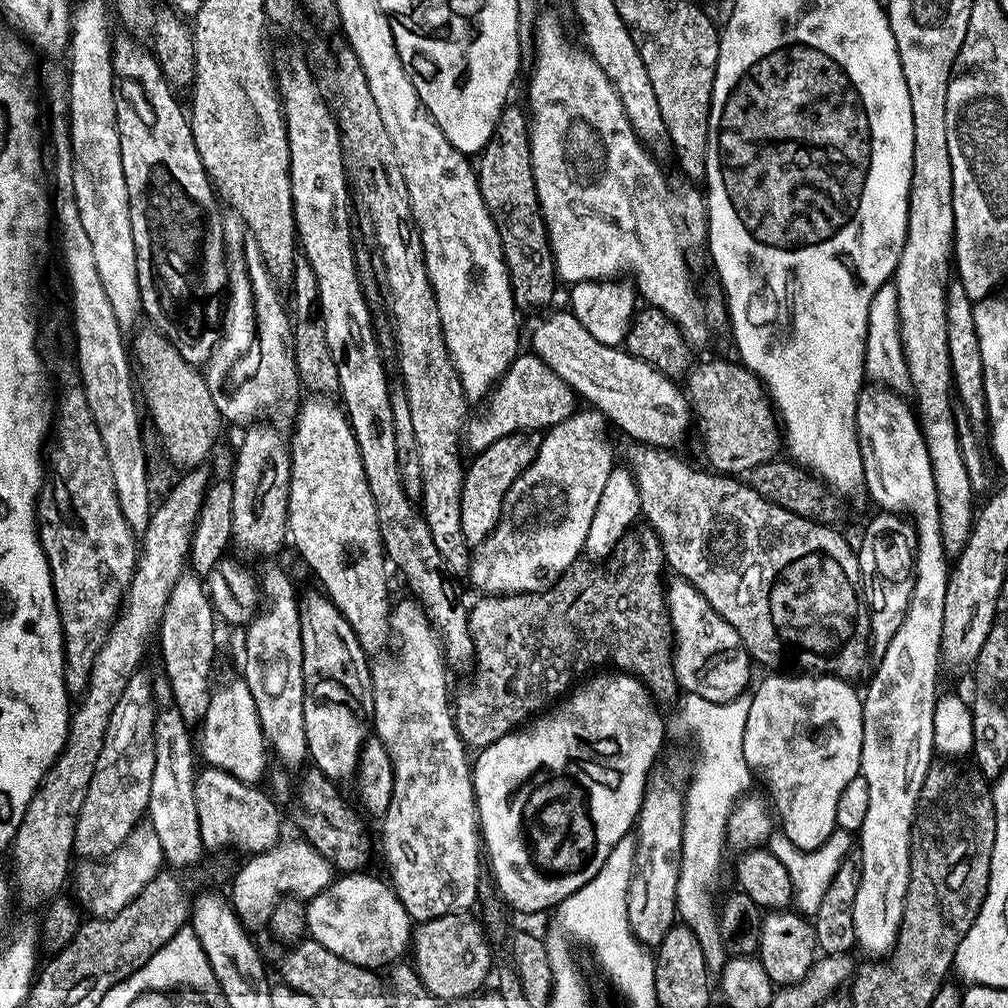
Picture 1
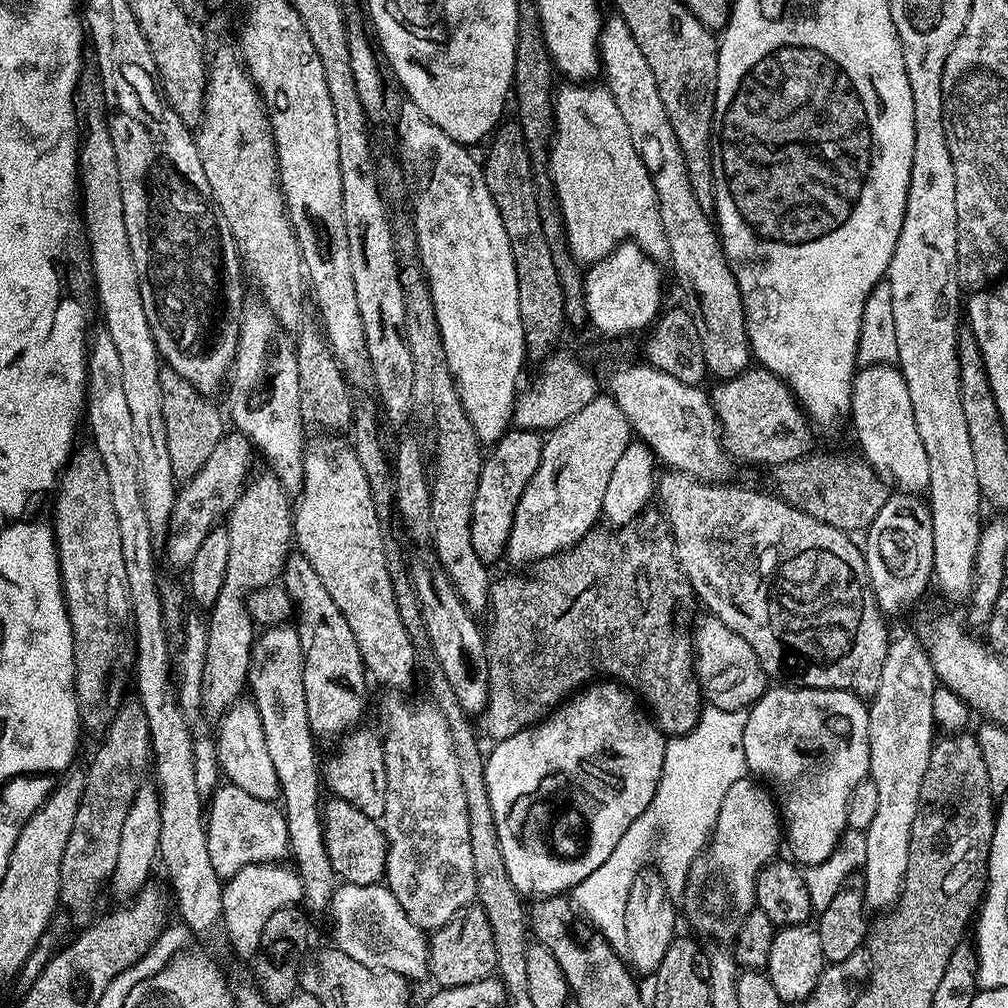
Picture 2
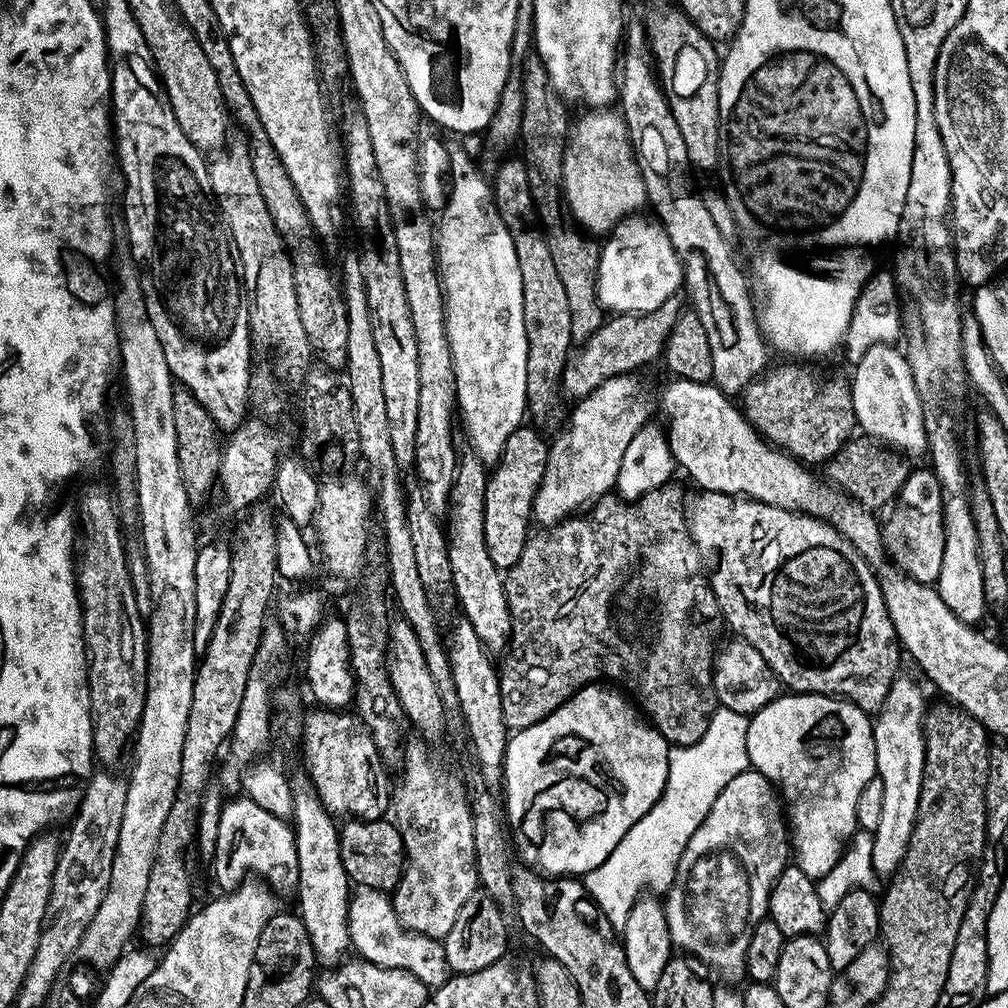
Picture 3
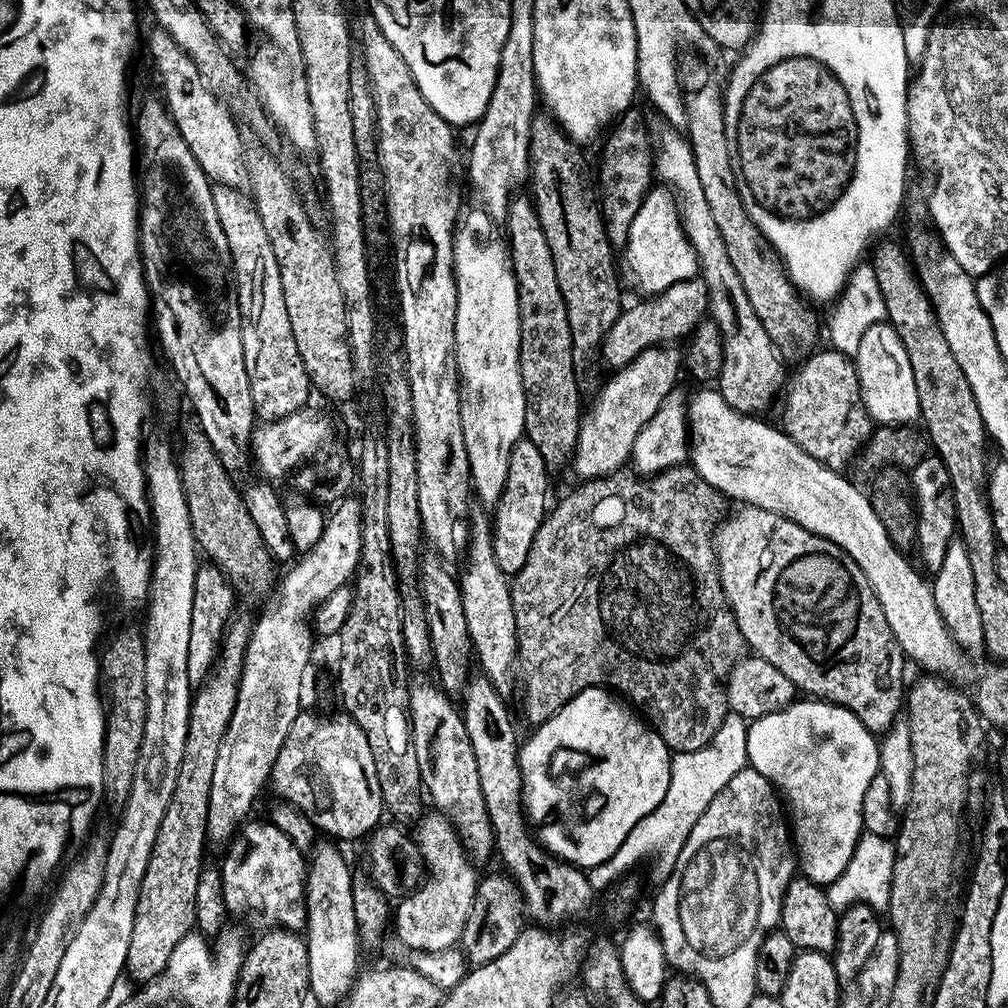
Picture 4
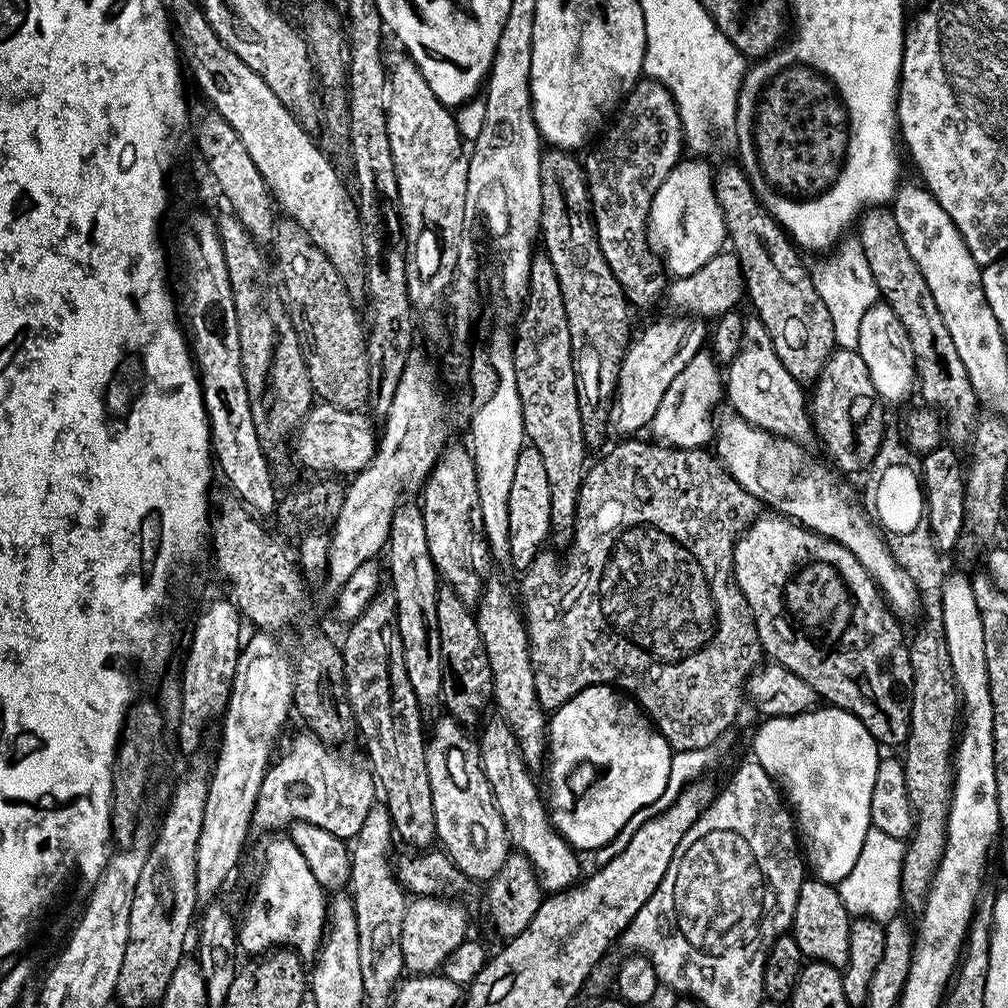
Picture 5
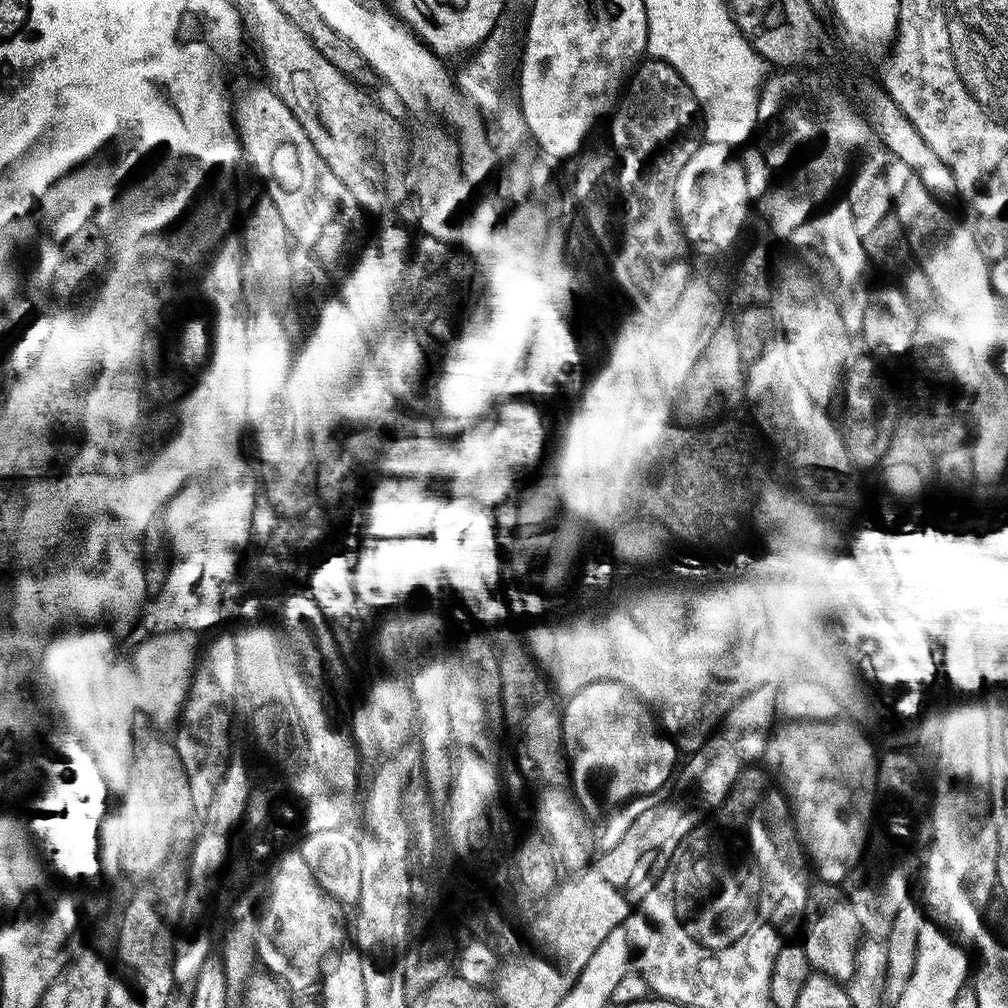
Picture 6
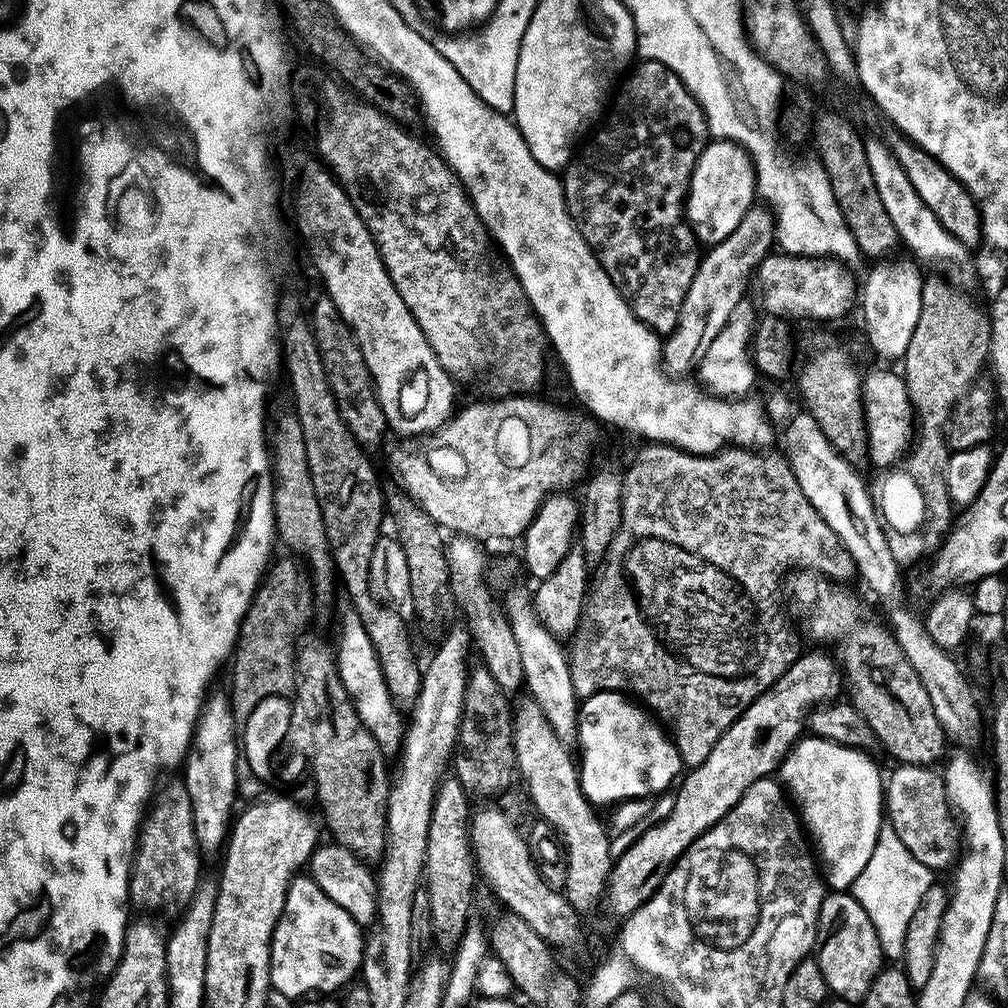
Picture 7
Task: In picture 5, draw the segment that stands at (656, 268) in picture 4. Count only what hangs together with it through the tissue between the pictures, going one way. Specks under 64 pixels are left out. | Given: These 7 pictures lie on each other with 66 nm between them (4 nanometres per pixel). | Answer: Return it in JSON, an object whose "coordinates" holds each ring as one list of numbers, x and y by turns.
{"coordinates":[[683,159,663,180,651,200,646,240,675,277,689,276,723,251,727,243,725,218,717,202,714,170,700,160]]}

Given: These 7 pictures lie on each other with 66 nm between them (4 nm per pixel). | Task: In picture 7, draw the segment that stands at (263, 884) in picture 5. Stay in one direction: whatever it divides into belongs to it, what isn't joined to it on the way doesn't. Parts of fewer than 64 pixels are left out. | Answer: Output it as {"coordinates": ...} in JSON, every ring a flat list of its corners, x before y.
{"coordinates":[[297,874,289,886,285,908,273,931,269,960,271,991,304,998,309,995,307,992,332,994,335,988,343,989,349,983,347,980,361,971,365,939,365,933,354,918,331,901,310,875]]}

